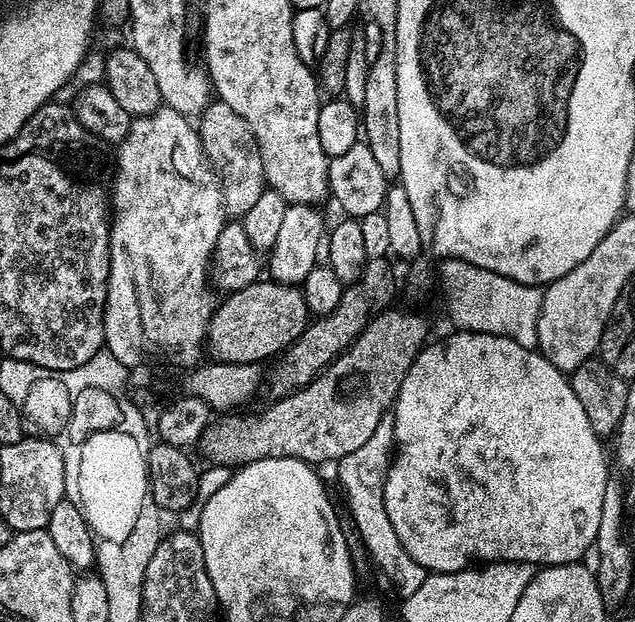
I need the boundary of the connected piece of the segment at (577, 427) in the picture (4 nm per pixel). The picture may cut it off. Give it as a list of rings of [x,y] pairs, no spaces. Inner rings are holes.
[[[456,330],[453,331],[453,333],[453,336],[448,336],[445,340],[438,341],[437,344],[432,342],[421,348],[396,395],[396,402],[394,405],[394,430],[396,431],[394,455],[389,463],[388,477],[384,483],[386,514],[390,518],[391,524],[394,526],[394,534],[398,534],[402,546],[406,546],[406,554],[410,554],[410,558],[414,558],[414,562],[418,562],[418,566],[422,566],[425,573],[428,574],[433,572],[460,572],[463,568],[475,565],[477,562],[491,562],[494,560],[513,560],[514,562],[526,562],[527,564],[534,564],[537,566],[583,561],[585,559],[583,556],[586,555],[587,552],[589,555],[590,549],[596,542],[598,522],[602,519],[602,502],[606,498],[606,486],[610,479],[610,473],[608,473],[608,460],[604,457],[605,441],[594,430],[594,426],[590,426],[590,418],[586,418],[586,410],[582,410],[582,402],[578,402],[578,394],[574,394],[571,379],[569,379],[565,373],[555,368],[555,366],[536,348],[523,348],[522,346],[518,346],[518,342],[514,342],[510,338],[495,336],[494,334],[466,332],[463,330]]]

